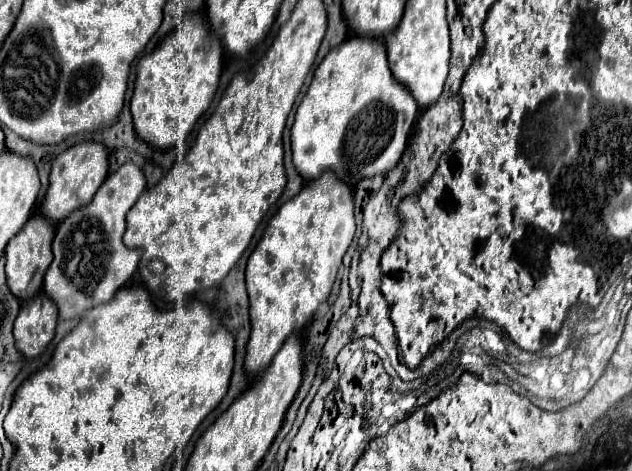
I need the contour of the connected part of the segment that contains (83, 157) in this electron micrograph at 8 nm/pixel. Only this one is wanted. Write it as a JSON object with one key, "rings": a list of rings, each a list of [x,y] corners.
{"rings":[[[84,141],[84,143],[78,143],[70,149],[66,149],[52,163],[50,187],[46,191],[46,197],[44,197],[42,205],[40,205],[40,211],[46,217],[50,217],[54,223],[60,223],[76,207],[82,207],[84,203],[90,203],[92,195],[104,183],[106,175],[108,175],[108,149],[102,143]]]}

